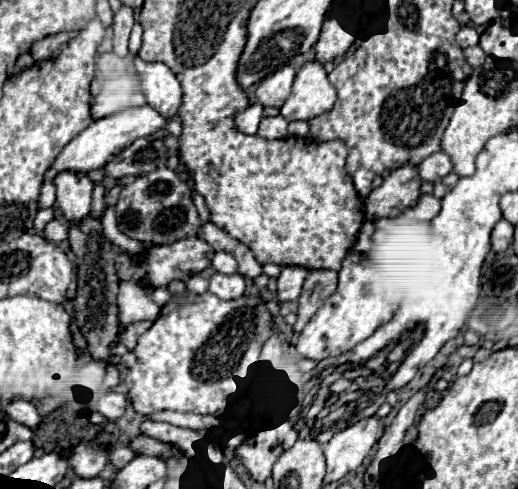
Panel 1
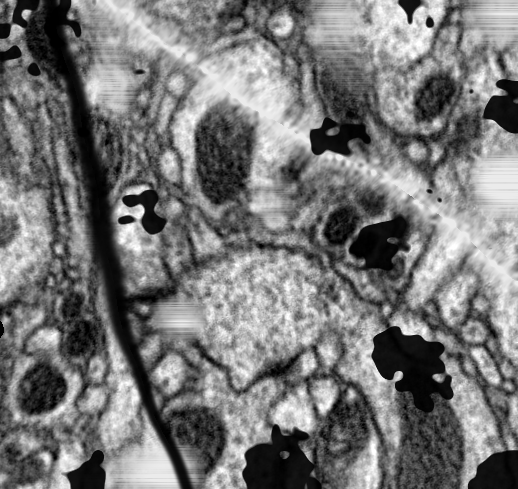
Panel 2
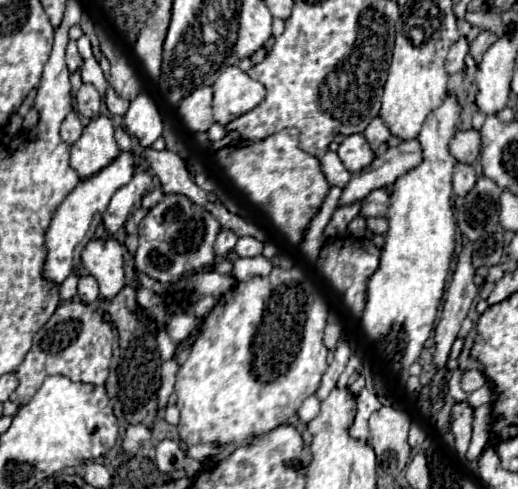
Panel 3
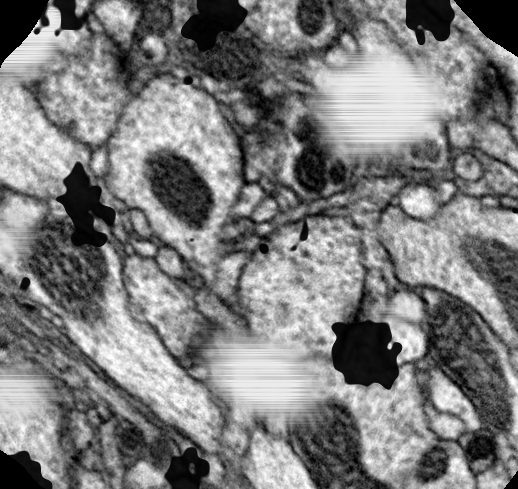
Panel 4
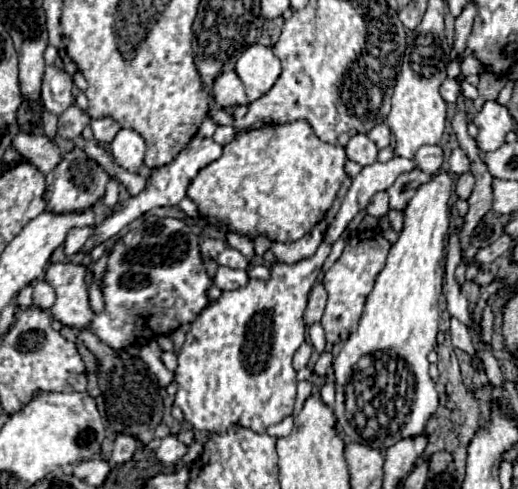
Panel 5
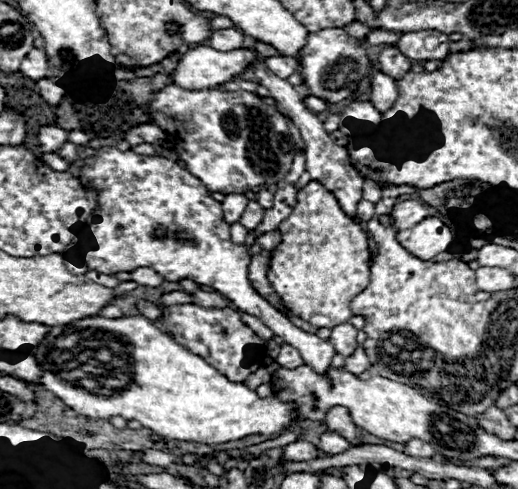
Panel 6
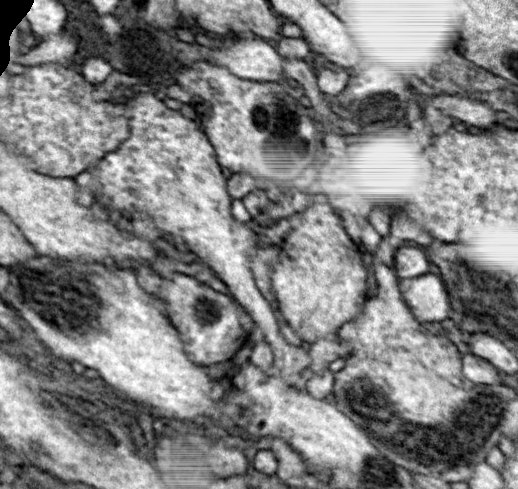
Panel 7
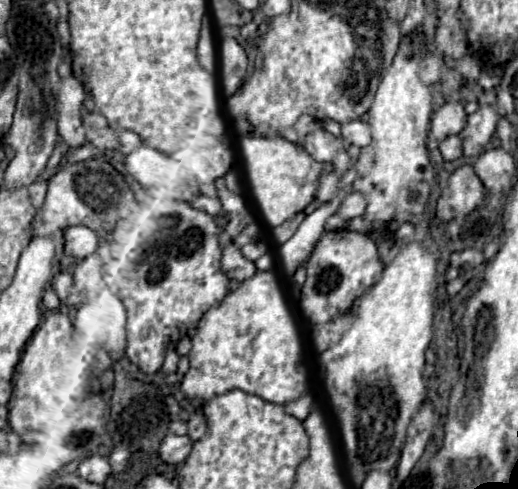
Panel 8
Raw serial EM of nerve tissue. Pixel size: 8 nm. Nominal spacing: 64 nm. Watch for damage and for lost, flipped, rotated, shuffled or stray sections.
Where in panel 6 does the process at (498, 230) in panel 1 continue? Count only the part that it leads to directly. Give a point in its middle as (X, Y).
(300, 451)

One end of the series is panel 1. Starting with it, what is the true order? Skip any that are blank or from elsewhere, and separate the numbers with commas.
1, 2, 3, 4, 5, 6, 7, 8

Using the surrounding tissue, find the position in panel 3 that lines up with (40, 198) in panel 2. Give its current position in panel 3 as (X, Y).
(469, 357)

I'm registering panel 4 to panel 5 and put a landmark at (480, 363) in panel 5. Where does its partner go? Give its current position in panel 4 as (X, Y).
(23, 354)

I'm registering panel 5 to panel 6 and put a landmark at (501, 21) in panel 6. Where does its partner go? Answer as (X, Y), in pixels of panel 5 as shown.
(33, 13)

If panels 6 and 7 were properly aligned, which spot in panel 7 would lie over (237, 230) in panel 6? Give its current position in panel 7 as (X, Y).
(238, 211)

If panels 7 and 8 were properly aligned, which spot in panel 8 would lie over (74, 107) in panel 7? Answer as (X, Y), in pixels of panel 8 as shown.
(226, 451)

